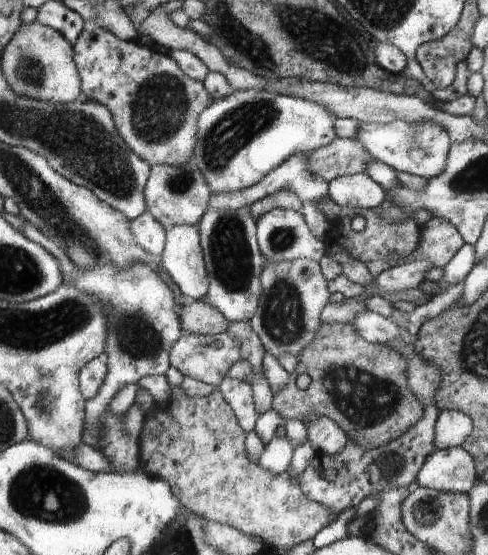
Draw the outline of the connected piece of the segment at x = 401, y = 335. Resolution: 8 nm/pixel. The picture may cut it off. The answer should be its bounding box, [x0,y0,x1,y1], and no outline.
[352,309,415,346]

